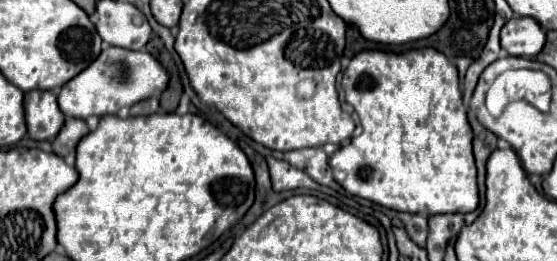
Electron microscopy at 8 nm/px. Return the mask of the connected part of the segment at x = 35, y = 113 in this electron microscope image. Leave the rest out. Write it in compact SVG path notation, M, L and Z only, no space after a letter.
M52 91L24 93L24 117L26 117L26 135L32 141L52 139L64 123L64 115Z

